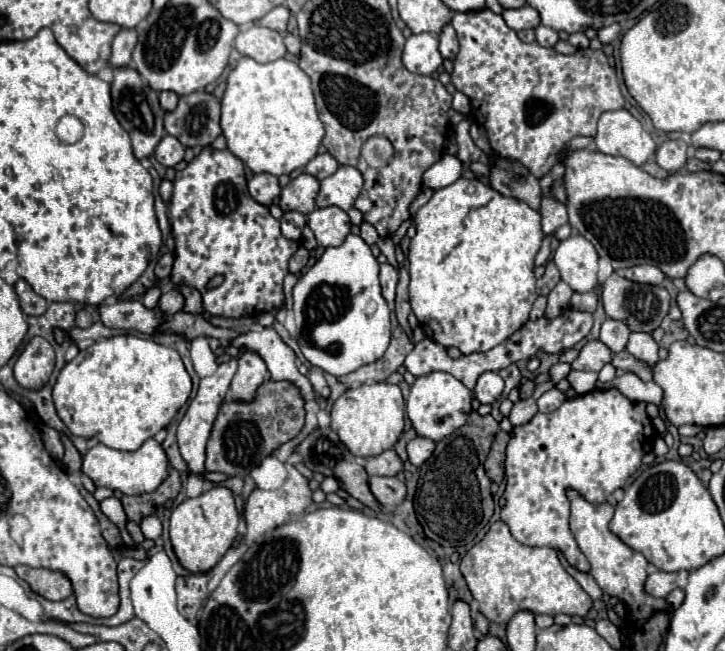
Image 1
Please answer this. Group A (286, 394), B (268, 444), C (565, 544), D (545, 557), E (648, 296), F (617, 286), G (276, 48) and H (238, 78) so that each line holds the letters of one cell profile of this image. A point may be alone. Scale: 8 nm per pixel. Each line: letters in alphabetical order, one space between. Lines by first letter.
A B
C
D
E F
G
H

